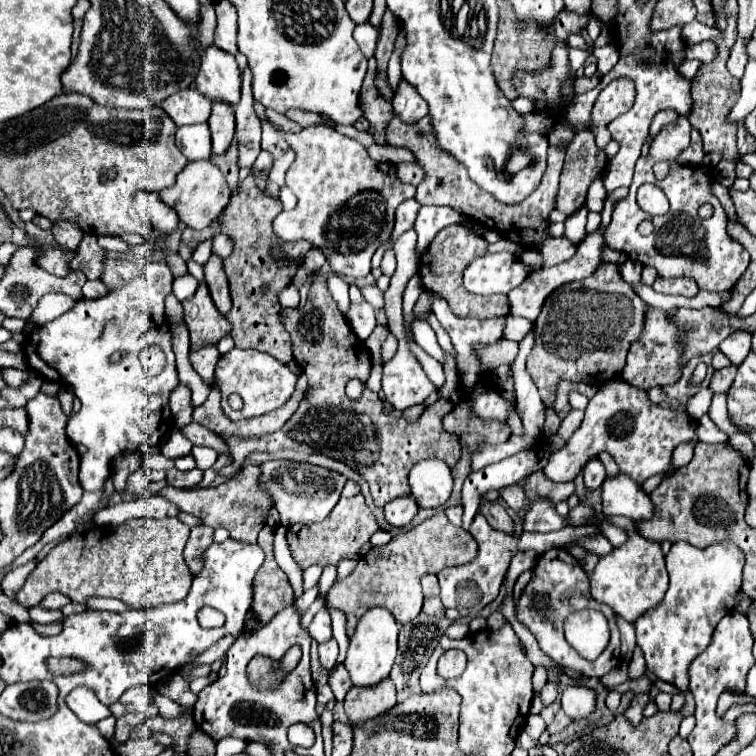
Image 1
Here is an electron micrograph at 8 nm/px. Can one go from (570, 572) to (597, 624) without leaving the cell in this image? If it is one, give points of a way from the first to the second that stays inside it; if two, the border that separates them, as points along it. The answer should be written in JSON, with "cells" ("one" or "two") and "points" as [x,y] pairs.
{"cells":"two","points":[[565,621],[570,614],[577,610],[596,609],[602,612],[607,617],[611,629],[611,639],[605,650]]}

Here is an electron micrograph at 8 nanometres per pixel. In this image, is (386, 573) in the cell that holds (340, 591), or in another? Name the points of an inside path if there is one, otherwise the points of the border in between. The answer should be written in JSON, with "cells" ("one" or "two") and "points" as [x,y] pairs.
{"cells":"one","points":[[366,587]]}

